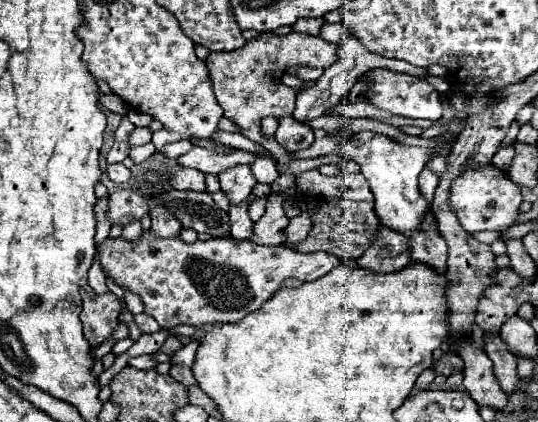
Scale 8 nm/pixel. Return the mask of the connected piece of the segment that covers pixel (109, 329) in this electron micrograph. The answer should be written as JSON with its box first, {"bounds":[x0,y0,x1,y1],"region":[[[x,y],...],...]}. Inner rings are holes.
{"bounds":[80,290,124,346],"region":[[[82,290],[82,302],[84,310],[80,314],[80,320],[84,326],[84,334],[88,342],[98,346],[112,336],[114,328],[118,326],[118,314],[124,304],[120,304],[112,292],[100,294],[94,300],[90,300],[84,294],[84,290]]]}

